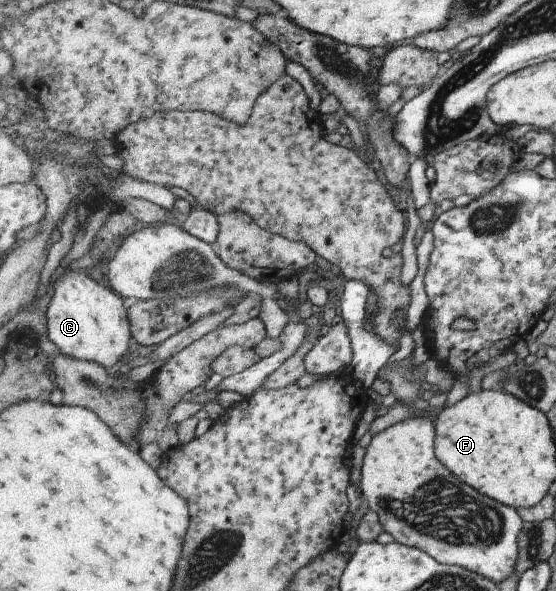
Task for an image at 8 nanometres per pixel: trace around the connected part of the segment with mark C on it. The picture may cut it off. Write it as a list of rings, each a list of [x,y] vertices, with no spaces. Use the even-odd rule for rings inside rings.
[[[60,271],[56,272],[50,283],[54,286],[54,291],[47,305],[47,335],[53,342],[58,351],[63,355],[75,357],[75,359],[83,359],[83,361],[92,361],[99,363],[106,368],[112,368],[119,365],[130,352],[136,347],[134,344],[134,336],[132,335],[132,326],[130,319],[127,317],[127,309],[125,309],[125,301],[115,295],[110,289],[105,289],[97,276],[87,275],[85,271]]]

